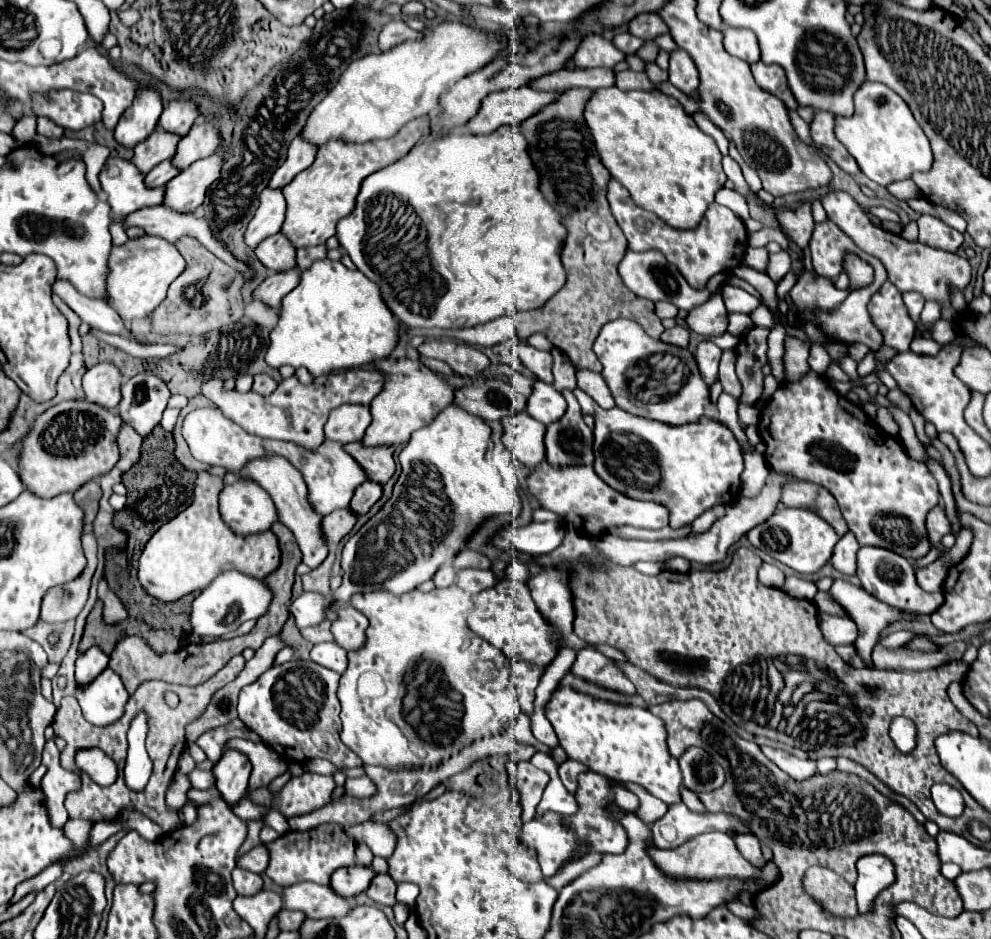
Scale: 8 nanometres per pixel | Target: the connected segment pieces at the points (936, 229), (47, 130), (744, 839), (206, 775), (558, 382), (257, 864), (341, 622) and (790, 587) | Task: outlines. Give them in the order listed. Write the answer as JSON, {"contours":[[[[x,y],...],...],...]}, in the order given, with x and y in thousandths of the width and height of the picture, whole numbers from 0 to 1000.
{"contours":[[[[928,230],[926,243],[928,243],[926,256],[934,262],[949,264],[955,268],[965,268],[969,264],[969,247],[955,241],[951,234],[942,230]]],[[[38,126],[38,143],[46,145],[46,147],[63,147],[65,145],[65,136],[57,134],[48,126]]],[[[741,888],[739,889],[745,905],[749,907],[749,912],[753,914],[760,922],[764,924],[771,924],[773,916],[769,912],[767,895],[759,888]]],[[[198,818],[194,824],[190,824],[192,833],[196,839],[200,841],[210,841],[214,837],[218,837],[218,829],[214,824],[214,820],[204,820],[204,818]]],[[[557,373],[559,379],[559,409],[561,415],[569,417],[569,415],[581,415],[581,394],[577,392],[575,383],[565,375],[565,373]]],[[[266,899],[254,903],[250,909],[246,909],[246,912],[240,914],[240,922],[248,924],[252,929],[264,931],[268,927],[268,922],[270,922],[270,903]]],[[[349,643],[347,647],[341,650],[341,658],[335,662],[333,671],[337,675],[337,684],[353,694],[353,692],[363,692],[367,688],[369,669],[371,669],[371,658]]],[[[795,613],[787,628],[791,633],[795,633],[797,637],[811,637],[811,639],[819,639],[823,635],[823,630],[825,630],[821,620],[815,620],[815,618],[805,616],[805,613]]]]}

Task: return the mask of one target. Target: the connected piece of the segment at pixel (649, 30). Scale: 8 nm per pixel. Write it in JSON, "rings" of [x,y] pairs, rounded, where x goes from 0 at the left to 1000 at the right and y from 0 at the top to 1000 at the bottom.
{"rings":[[[654,13],[654,15],[646,15],[638,23],[634,23],[634,34],[648,43],[660,43],[662,38],[672,36],[674,28],[668,23],[668,19],[664,19],[662,13]]]}

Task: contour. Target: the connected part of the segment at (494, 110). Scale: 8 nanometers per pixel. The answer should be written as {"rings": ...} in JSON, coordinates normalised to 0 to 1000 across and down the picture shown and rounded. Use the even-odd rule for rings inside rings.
{"rings":[[[535,92],[498,98],[488,104],[482,121],[470,132],[476,143],[494,143],[509,132],[525,134],[531,126],[561,109],[565,98],[535,96]]]}

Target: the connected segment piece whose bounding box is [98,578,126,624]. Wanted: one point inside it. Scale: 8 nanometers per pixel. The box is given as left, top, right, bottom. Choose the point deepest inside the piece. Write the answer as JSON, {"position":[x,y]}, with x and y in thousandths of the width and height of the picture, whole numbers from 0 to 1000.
{"position":[115,652]}

